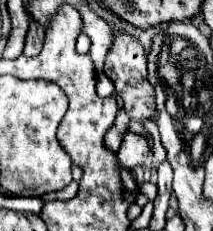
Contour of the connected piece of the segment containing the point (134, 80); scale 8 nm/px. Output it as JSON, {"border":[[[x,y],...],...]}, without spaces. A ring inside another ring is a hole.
{"border":[[[114,33],[114,45],[112,51],[108,53],[108,59],[104,63],[104,73],[106,77],[114,83],[116,95],[124,101],[124,109],[130,119],[134,121],[156,121],[158,111],[156,111],[156,95],[154,87],[148,83],[148,69],[146,69],[146,55],[140,43],[136,43],[132,37]]]}

